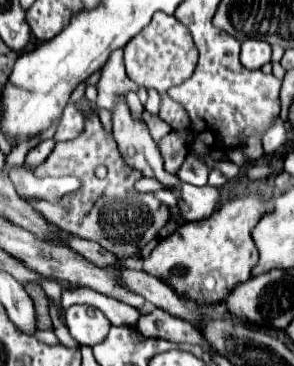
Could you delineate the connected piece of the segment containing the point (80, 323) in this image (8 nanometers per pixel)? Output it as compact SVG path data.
M72 305L64 311L64 319L68 325L70 335L86 347L98 345L100 341L104 341L104 337L108 335L110 329L110 321L108 317L90 305Z

